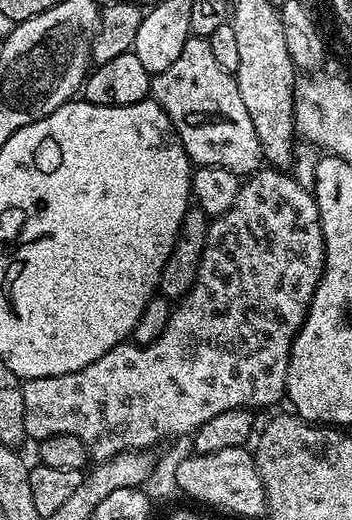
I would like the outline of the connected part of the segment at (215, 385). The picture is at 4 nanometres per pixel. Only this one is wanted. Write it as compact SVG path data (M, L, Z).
M262 169L248 176L242 182L239 193L235 197L235 205L227 209L227 213L216 216L209 224L207 245L201 254L199 273L195 277L195 285L173 307L171 317L167 321L167 329L153 343L139 344L132 341L121 343L115 349L103 353L99 361L91 361L83 369L75 373L63 373L59 377L39 377L26 379L21 384L23 389L23 414L27 421L26 436L30 440L40 441L52 435L74 435L85 442L89 448L90 460L110 459L124 451L144 451L156 448L156 443L164 439L173 439L176 435L192 436L211 417L218 413L227 413L227 409L254 409L253 407L273 407L280 399L286 398L287 365L291 357L291 349L295 337L301 331L303 321L309 312L311 301L315 297L315 289L325 272L325 242L317 201L308 186L305 187L297 179L285 175L281 169Z

